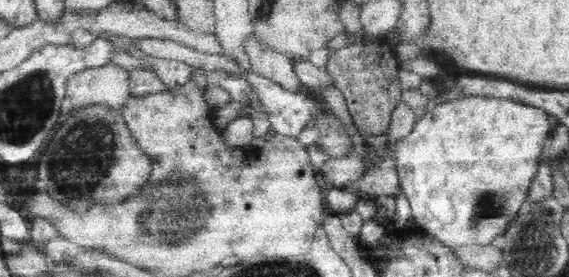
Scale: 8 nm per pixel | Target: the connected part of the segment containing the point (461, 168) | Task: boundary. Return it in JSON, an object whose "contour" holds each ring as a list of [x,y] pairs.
{"contour":[[[472,95],[471,97],[446,100],[438,105],[436,104],[435,107],[432,106],[426,114],[414,122],[410,134],[400,136],[393,147],[394,169],[398,173],[398,188],[400,188],[401,192],[404,193],[404,197],[408,200],[410,215],[414,218],[422,234],[430,236],[446,248],[471,244],[480,244],[480,246],[491,244],[496,234],[502,235],[504,230],[508,228],[508,222],[516,218],[520,206],[524,204],[528,184],[532,182],[532,178],[536,174],[536,166],[538,166],[540,154],[545,150],[544,141],[550,132],[551,128],[548,123],[547,114],[544,114],[542,110],[530,108],[530,106],[522,106],[518,102],[508,102],[508,100],[502,98]]]}

